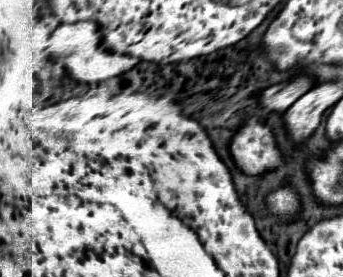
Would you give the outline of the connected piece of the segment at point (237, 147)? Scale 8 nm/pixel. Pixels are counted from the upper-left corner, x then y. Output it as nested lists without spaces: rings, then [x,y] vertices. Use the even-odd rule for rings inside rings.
[[[248,122],[242,130],[238,130],[238,134],[232,138],[230,152],[236,166],[254,176],[280,164],[280,152],[276,150],[272,132],[260,122]]]

